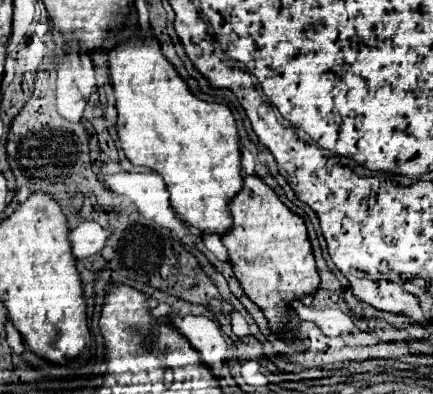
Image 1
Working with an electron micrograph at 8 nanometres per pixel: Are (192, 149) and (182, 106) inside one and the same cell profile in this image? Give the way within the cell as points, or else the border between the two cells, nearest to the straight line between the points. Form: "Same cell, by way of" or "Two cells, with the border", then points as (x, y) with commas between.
Same cell, by way of (194, 128)

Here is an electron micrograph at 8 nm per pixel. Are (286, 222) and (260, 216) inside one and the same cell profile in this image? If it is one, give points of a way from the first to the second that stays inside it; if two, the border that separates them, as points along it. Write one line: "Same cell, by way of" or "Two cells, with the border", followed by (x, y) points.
Same cell, by way of (274, 223)

